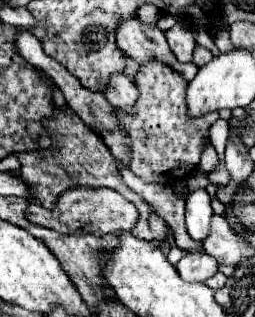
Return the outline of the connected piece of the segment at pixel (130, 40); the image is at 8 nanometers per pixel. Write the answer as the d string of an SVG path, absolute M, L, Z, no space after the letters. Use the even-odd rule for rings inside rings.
M128 19L118 27L118 47L132 57L138 65L144 61L164 61L176 69L186 81L192 81L198 67L192 63L178 63L172 51L168 49L164 33L156 25L144 25L140 19Z

